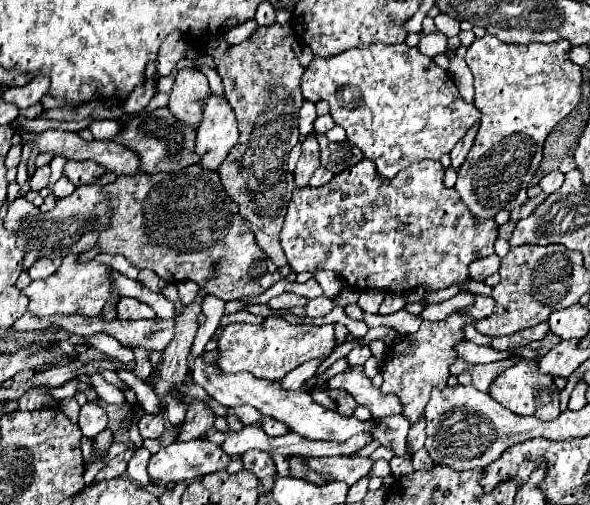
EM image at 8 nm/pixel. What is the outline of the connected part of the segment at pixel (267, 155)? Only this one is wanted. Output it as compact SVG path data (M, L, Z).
M275 22L259 26L251 38L237 46L229 46L223 38L207 44L207 52L217 62L227 102L231 104L239 126L239 140L217 174L227 196L237 204L239 216L253 224L257 244L267 250L267 256L271 256L275 264L279 264L283 276L287 276L291 268L283 256L279 232L291 192L295 190L293 172L287 170L287 158L299 140L295 120L301 104L305 102L301 94L301 76L305 70L291 48L293 40L293 28Z

